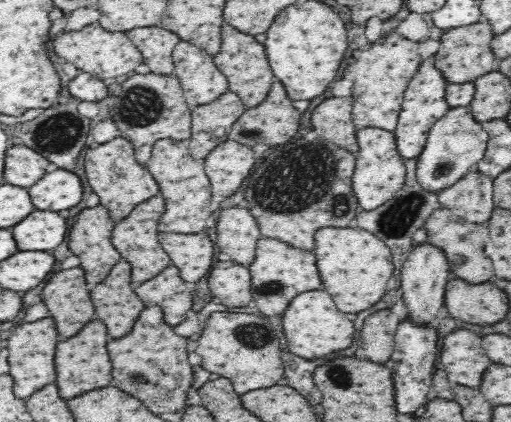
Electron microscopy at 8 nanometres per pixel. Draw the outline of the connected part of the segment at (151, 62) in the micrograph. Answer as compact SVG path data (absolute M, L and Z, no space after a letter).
M146 27L134 29L128 33L132 43L142 51L144 63L150 67L152 73L168 75L173 73L172 49L180 41L178 35L162 29L162 27Z

